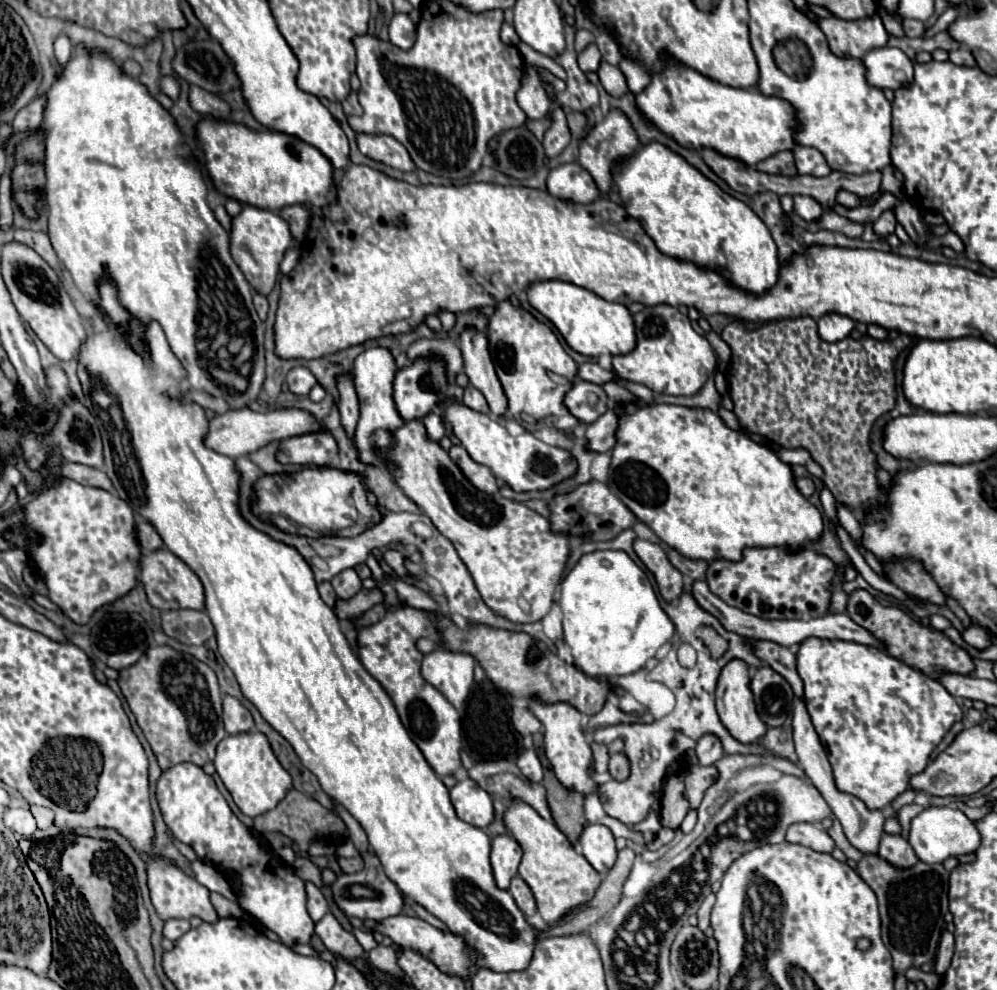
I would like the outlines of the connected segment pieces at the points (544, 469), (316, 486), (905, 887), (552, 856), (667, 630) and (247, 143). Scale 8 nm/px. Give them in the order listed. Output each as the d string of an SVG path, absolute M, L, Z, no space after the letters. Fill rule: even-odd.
M451 402L447 410L443 412L445 420L451 424L455 436L461 440L461 444L467 448L469 456L487 466L497 478L501 478L507 486L511 486L515 492L533 492L533 490L547 490L555 484L573 478L577 474L577 460L563 448L549 446L535 438L531 432L523 432L519 436L511 436L503 424L493 420L487 414L475 412L459 402Z
M303 468L301 472L289 476L289 474L275 474L275 476L263 476L255 484L255 506L253 512L263 518L273 522L277 528L283 532L299 534L299 536L309 536L309 538L319 538L319 536L357 536L359 532L365 532L371 528L371 524L377 524L383 514L369 502L367 488L365 488L365 478L357 472L345 472L337 468Z
M863 856L857 872L877 896L881 912L881 936L893 956L895 972L905 974L907 968L919 968L933 962L945 924L943 918L949 912L949 872L943 868L943 864L917 862L913 868L899 870L879 856Z
M511 798L505 812L503 824L507 832L517 840L523 850L523 858L519 864L519 876L531 888L539 914L543 916L547 926L557 926L561 918L579 904L585 904L593 898L597 886L601 884L603 876L591 868L583 854L579 854L567 836L553 824L543 820L529 804L519 798Z
M597 550L585 554L577 566L561 582L559 606L563 610L563 632L565 644L571 648L575 664L587 676L625 676L645 668L657 650L669 642L675 634L671 618L659 606L653 586L649 584L647 574L621 550Z
M201 120L197 132L207 176L215 188L229 198L269 210L293 204L327 206L335 200L331 160L297 136L277 130L253 132L243 124L219 124L213 120Z

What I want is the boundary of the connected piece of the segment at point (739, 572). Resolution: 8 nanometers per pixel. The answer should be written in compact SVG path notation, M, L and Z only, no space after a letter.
M747 548L741 562L715 560L707 570L707 584L725 604L747 614L775 620L797 618L809 620L825 616L829 608L829 586L835 574L835 564L811 548L789 554L785 548Z

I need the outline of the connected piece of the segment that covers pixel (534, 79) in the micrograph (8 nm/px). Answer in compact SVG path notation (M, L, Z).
M527 66L521 86L517 90L517 104L527 118L543 118L549 112L549 96L535 72L535 66Z

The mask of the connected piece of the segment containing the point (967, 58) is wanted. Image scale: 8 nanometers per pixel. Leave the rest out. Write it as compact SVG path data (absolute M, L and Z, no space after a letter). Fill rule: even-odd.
M959 48L959 50L949 52L949 60L951 60L953 64L959 64L959 66L969 66L969 68L975 68L975 66L977 66L973 54L971 54L967 48Z

